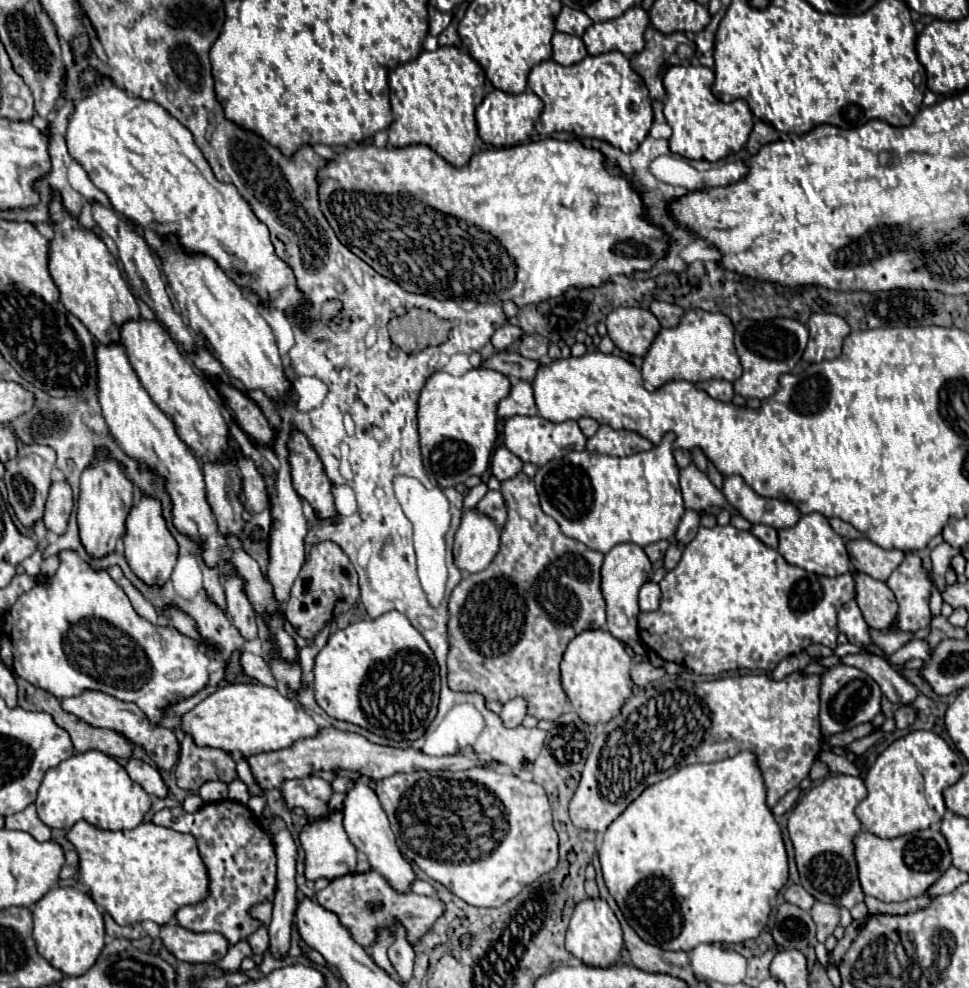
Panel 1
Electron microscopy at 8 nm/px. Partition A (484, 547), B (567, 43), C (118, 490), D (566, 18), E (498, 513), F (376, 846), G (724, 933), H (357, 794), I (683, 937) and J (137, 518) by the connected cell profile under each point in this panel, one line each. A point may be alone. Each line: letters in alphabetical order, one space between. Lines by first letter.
A
B
C
D
E
F H
G I
J

